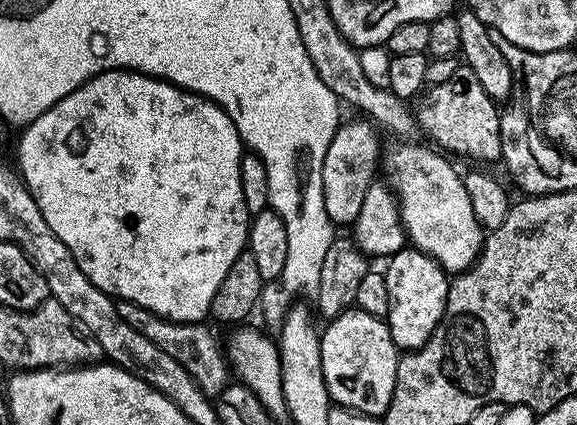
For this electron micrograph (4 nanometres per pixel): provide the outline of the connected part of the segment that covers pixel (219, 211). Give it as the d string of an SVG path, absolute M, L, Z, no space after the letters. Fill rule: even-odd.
M109 69L100 75L90 77L76 91L64 95L48 111L44 111L35 121L21 130L22 138L18 141L18 165L26 188L30 190L32 199L36 199L36 207L40 207L40 215L44 215L44 223L52 227L52 235L72 251L72 259L88 275L90 282L100 291L118 301L131 301L156 315L166 317L170 321L179 321L187 325L193 321L202 323L210 317L212 299L216 299L216 291L220 291L220 283L224 283L224 275L232 268L232 263L247 248L250 235L251 213L244 203L244 191L240 183L240 163L244 146L236 127L226 112L210 100L198 93L186 90L165 81L160 77L149 77L146 73L136 73L133 69Z

